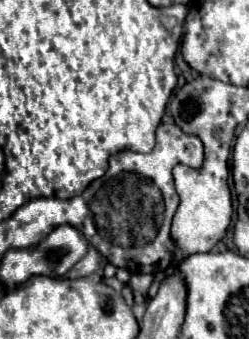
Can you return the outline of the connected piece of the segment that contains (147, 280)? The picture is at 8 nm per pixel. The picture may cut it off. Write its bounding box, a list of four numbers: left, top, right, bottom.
[129,273,153,295]

